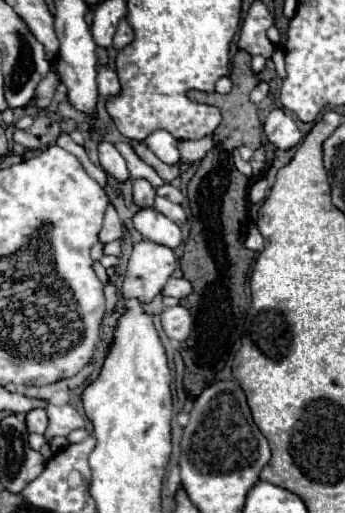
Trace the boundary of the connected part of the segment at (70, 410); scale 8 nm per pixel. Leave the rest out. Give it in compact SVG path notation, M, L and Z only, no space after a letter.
M48 405L46 413L48 413L48 421L50 423L48 423L48 429L46 429L44 435L48 439L56 437L56 435L68 435L74 429L84 427L82 415L72 405L62 405L62 407Z

